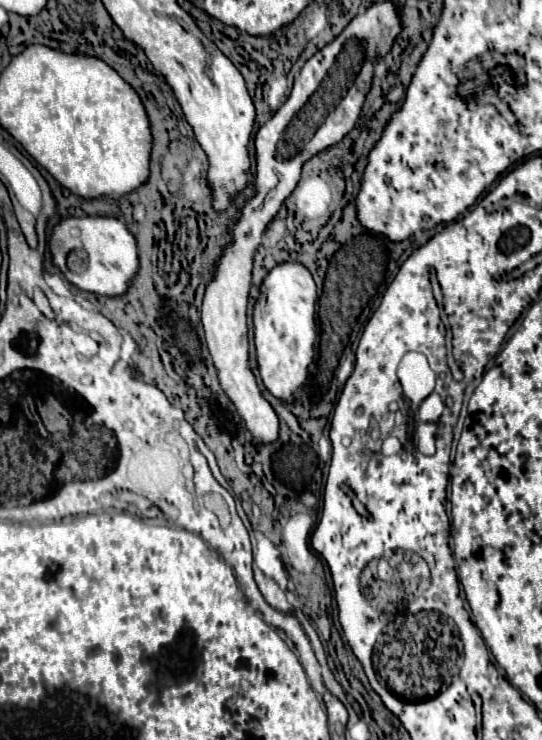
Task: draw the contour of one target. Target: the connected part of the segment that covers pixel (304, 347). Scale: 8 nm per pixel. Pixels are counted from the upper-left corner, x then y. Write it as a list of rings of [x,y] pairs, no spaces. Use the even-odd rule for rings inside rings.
[[[280,262],[264,278],[252,310],[254,348],[258,372],[270,394],[286,402],[294,400],[314,364],[316,342],[316,284],[310,270],[298,262]]]

